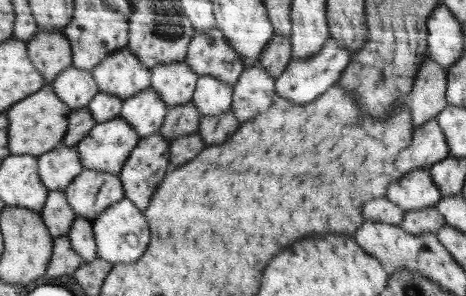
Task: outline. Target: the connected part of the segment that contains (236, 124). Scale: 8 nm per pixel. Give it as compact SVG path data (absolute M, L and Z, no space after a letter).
M232 110L218 116L201 116L199 136L208 144L222 144L240 129L241 122Z

